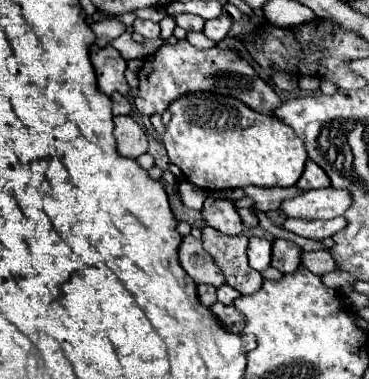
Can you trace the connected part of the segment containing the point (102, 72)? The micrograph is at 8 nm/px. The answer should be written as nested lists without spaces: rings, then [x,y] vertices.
[[[90,46],[90,60],[94,64],[96,76],[98,76],[98,88],[104,94],[112,94],[112,92],[120,92],[120,94],[128,94],[128,84],[124,78],[124,70],[126,70],[126,60],[120,56],[118,50],[114,50],[112,46]]]

